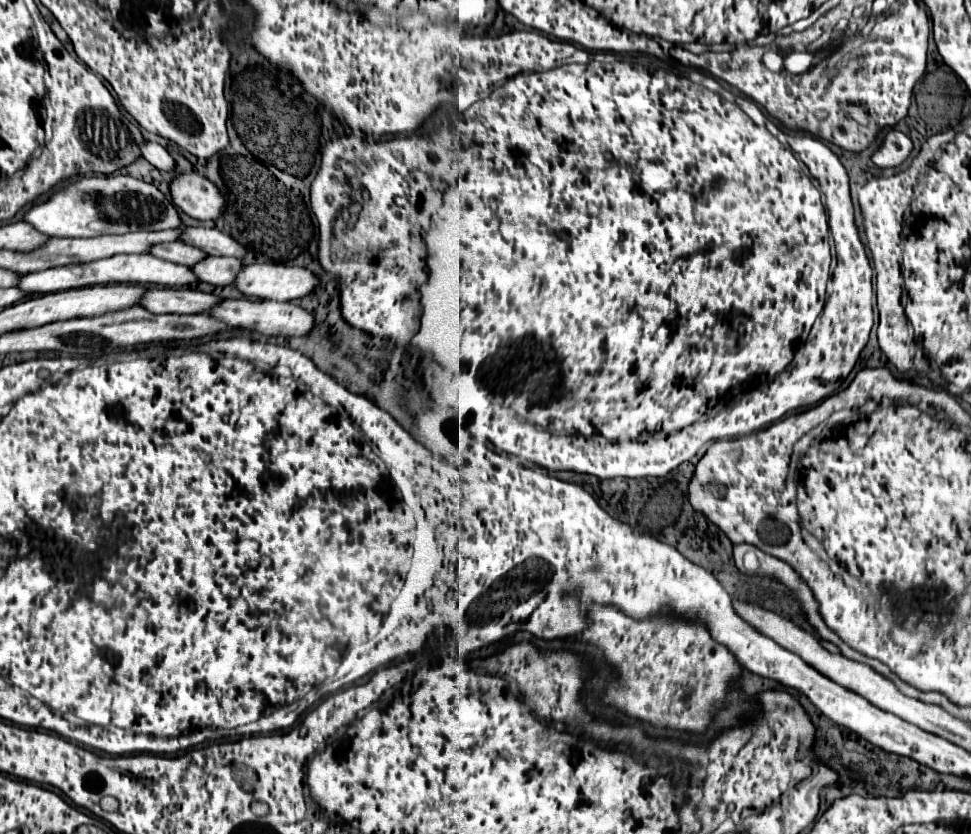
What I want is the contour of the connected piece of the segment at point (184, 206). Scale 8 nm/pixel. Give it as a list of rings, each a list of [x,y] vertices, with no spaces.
[[[194,171],[174,177],[170,183],[170,195],[176,207],[200,221],[216,219],[224,209],[224,199],[216,185]]]

